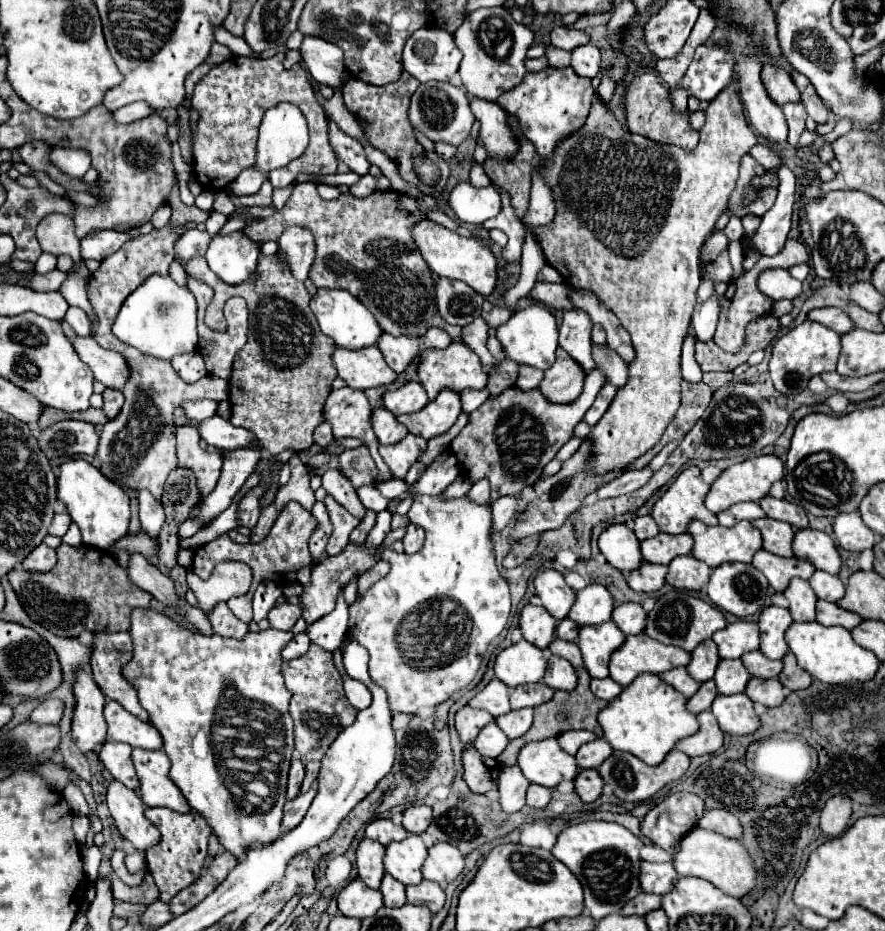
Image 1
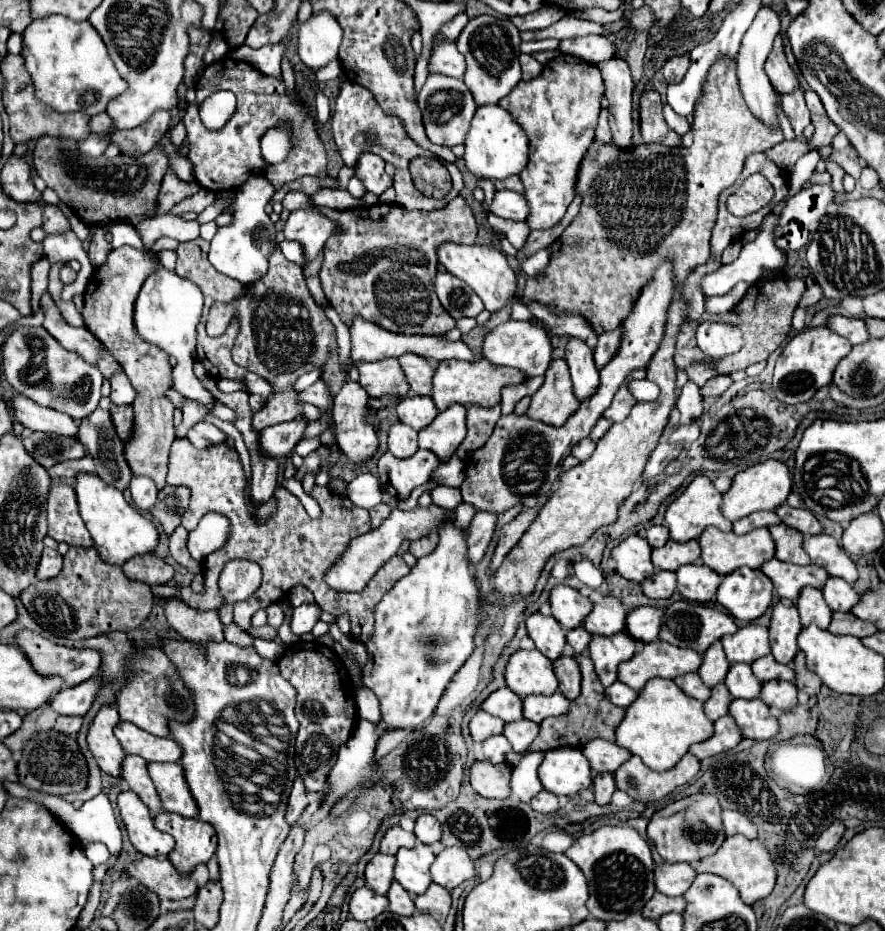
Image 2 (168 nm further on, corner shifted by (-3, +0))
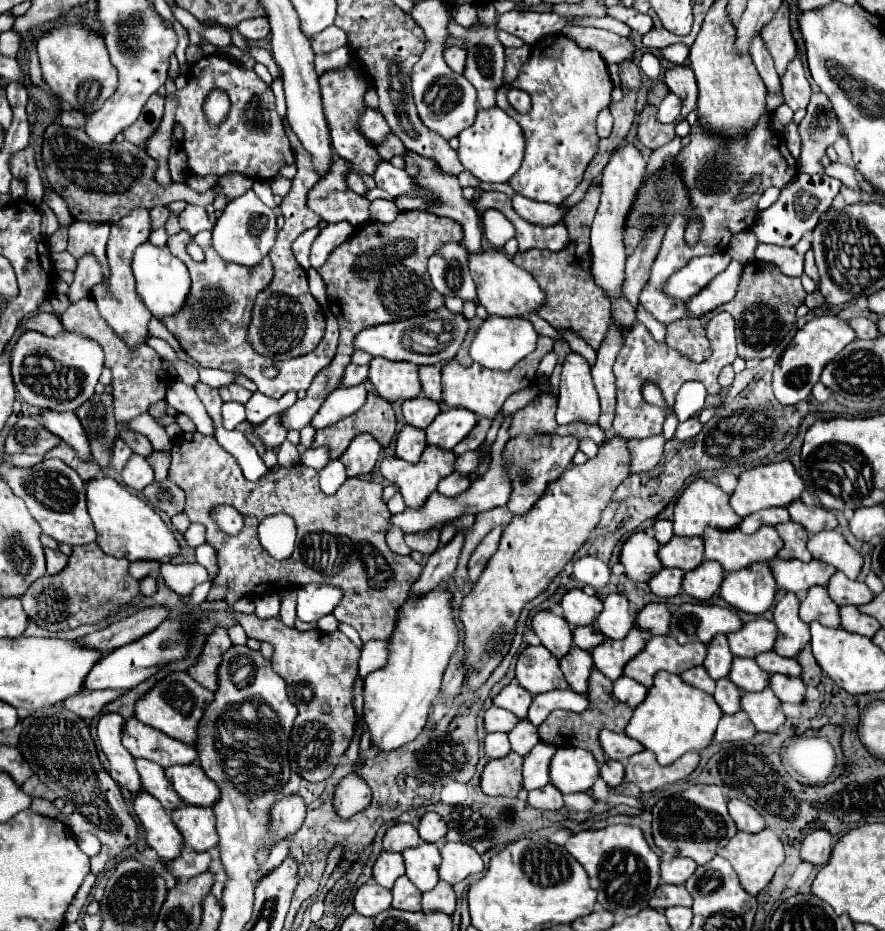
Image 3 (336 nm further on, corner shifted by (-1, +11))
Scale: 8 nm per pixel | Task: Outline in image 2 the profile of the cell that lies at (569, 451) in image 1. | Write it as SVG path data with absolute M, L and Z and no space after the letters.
M581 439L581 443L577 443L577 447L573 447L571 455L577 457L579 461L585 461L585 459L591 457L593 449L595 449L595 441L591 441L591 439Z

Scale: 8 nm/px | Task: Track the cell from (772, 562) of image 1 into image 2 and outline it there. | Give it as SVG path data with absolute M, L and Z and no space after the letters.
M775 557L765 561L761 565L761 571L773 581L773 587L779 593L779 597L785 597L791 601L797 601L799 591L805 585L821 589L829 577L829 573L825 573L821 567L817 567L813 563L801 567L801 565L779 561Z

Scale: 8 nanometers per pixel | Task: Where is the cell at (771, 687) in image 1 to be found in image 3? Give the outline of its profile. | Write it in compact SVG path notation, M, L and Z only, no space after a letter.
M773 674L769 688L775 692L775 696L781 702L791 702L791 704L801 704L805 700L805 682L801 678L791 678L783 674Z

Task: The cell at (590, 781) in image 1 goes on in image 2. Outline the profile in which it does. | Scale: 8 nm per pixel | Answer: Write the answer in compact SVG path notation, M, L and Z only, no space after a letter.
M597 773L593 777L593 793L595 793L595 803L607 805L611 801L611 795L615 791L615 781L613 773Z

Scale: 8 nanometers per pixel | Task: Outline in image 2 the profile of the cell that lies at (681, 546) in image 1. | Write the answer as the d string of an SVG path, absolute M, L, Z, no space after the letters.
M669 539L665 547L653 549L651 561L657 569L667 569L667 571L677 571L685 563L697 563L699 561L699 543L697 541L687 541L687 543L677 543Z

